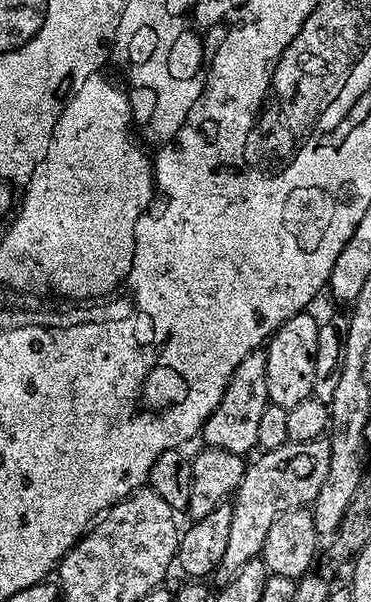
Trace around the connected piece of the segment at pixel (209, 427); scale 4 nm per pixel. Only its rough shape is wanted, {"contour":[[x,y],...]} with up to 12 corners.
{"contour":[[266,356],[234,368],[203,445],[241,456],[256,450],[269,406]]}

